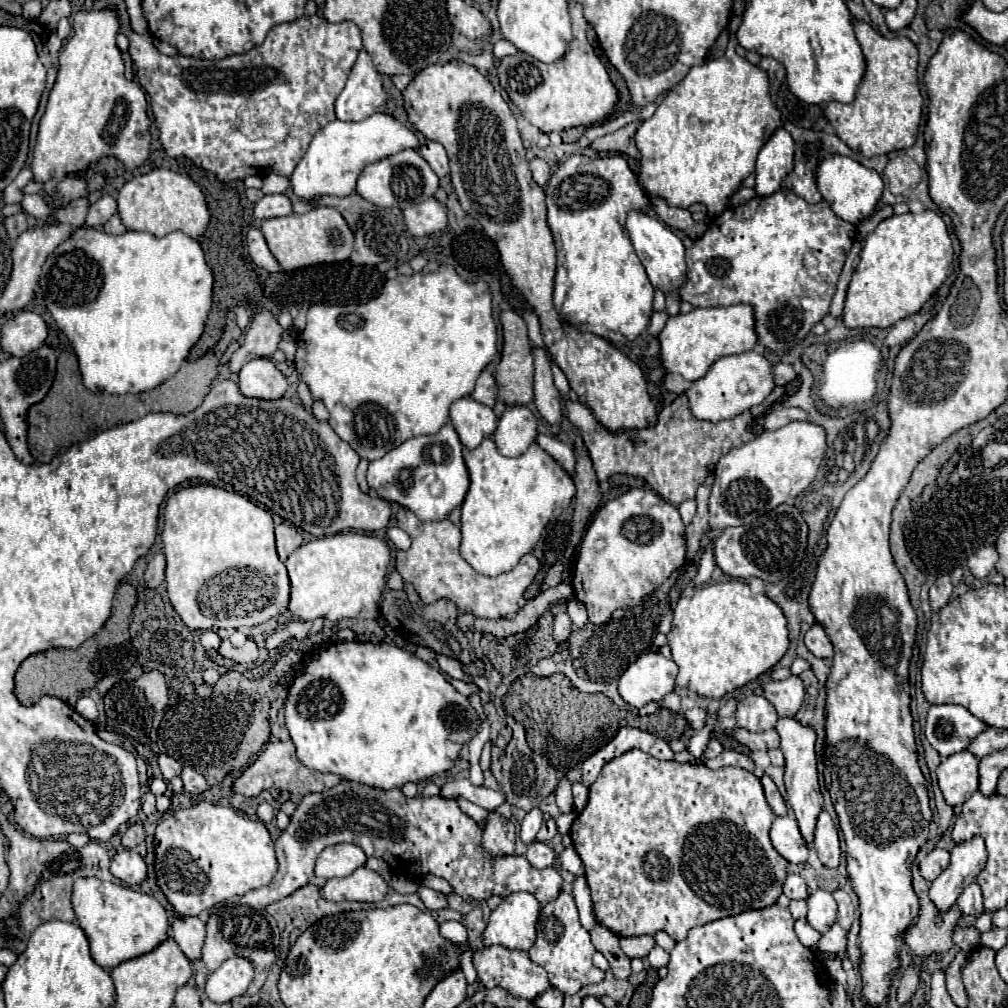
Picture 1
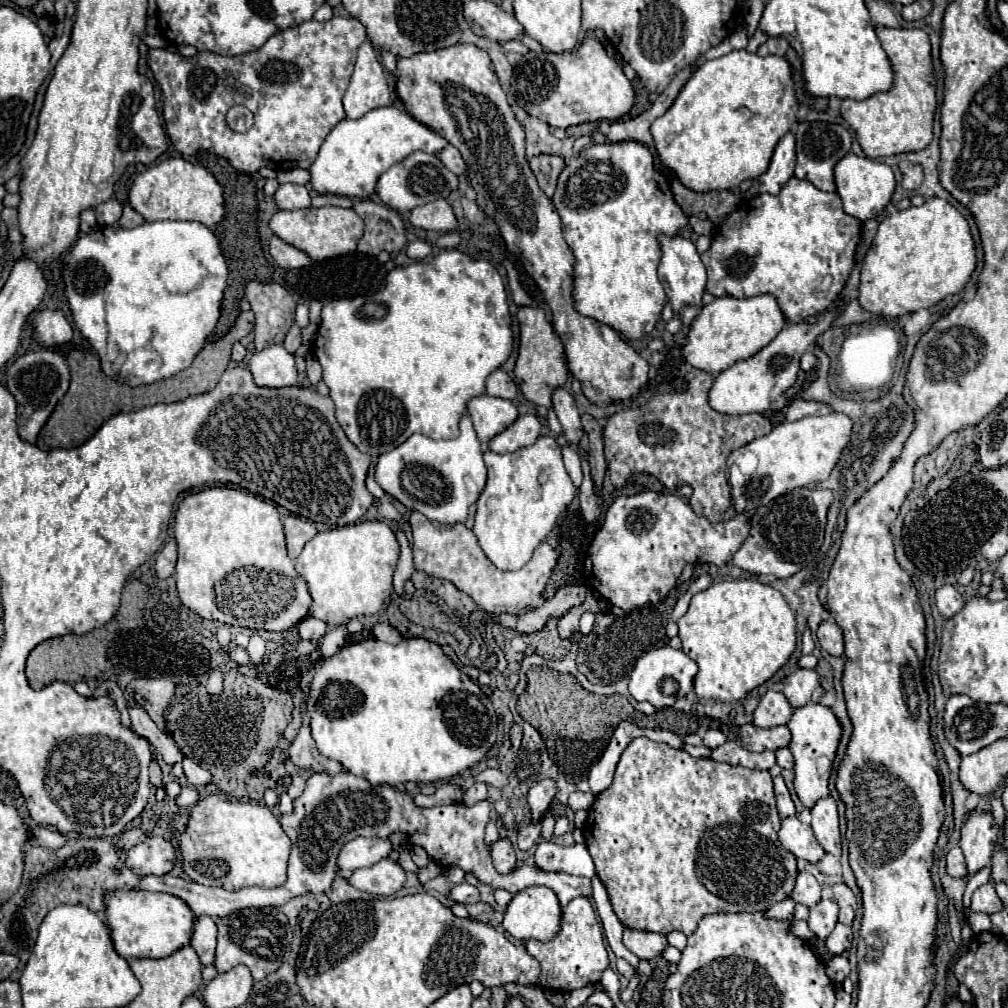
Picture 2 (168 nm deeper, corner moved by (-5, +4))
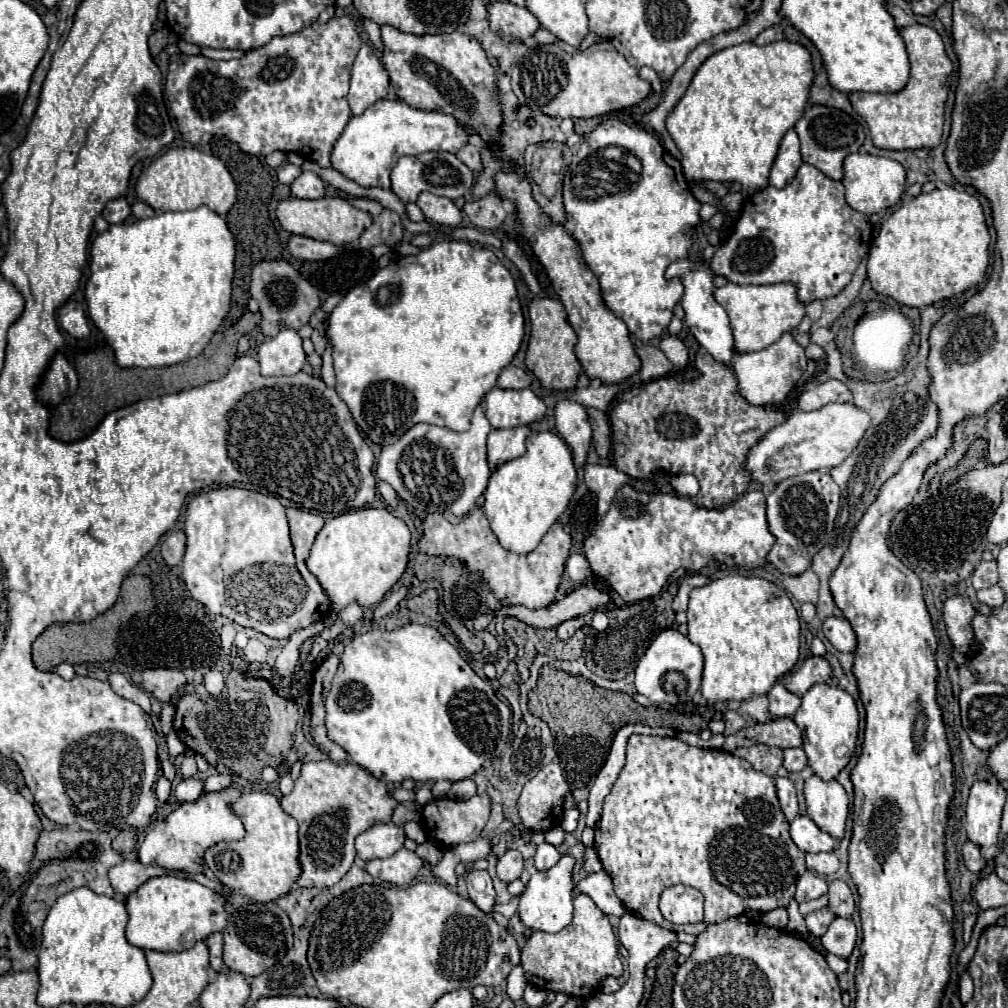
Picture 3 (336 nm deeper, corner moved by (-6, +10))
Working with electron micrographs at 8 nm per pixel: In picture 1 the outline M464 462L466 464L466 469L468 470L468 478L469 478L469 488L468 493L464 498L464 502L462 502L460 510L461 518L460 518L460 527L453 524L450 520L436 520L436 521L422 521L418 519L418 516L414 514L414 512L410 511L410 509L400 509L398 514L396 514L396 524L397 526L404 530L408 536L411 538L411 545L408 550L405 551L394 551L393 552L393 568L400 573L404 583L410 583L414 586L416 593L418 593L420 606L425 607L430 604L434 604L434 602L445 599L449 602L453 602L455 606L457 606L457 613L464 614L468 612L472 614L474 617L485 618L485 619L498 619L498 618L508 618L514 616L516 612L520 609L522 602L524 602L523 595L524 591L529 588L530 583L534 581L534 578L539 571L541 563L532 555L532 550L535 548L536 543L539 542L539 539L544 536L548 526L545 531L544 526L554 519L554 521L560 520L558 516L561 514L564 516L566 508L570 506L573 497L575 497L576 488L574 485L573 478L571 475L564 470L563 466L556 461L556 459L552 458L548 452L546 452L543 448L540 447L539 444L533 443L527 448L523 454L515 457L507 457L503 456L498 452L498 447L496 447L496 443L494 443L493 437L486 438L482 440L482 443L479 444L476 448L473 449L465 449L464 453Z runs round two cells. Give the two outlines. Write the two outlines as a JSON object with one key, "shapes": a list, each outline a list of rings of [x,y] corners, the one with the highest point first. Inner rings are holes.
{"shapes":[[[[491,437],[482,440],[482,443],[476,448],[465,449],[463,456],[466,469],[468,470],[469,488],[468,493],[464,498],[464,502],[462,502],[460,507],[460,510],[462,510],[462,517],[460,518],[459,527],[461,530],[461,541],[459,547],[460,556],[462,556],[462,558],[464,558],[464,560],[466,560],[466,562],[468,562],[468,564],[470,564],[470,566],[476,570],[476,572],[479,572],[479,574],[489,577],[498,576],[504,572],[512,570],[512,568],[518,564],[520,559],[522,559],[522,556],[532,552],[533,548],[536,546],[536,543],[539,542],[539,539],[544,536],[548,528],[547,526],[545,531],[542,533],[544,526],[546,526],[546,524],[548,524],[552,518],[557,518],[552,521],[554,522],[560,520],[560,518],[558,518],[560,514],[561,518],[564,516],[566,508],[570,506],[573,497],[575,497],[576,488],[574,481],[573,478],[571,478],[571,475],[564,470],[563,466],[558,463],[556,459],[552,458],[552,456],[550,456],[550,454],[548,454],[548,452],[541,448],[537,443],[530,444],[527,450],[524,451],[523,454],[520,454],[520,456],[507,457],[498,452],[498,447],[496,447],[496,443],[494,443],[493,437]]],[[[402,508],[396,514],[396,524],[410,536],[411,545],[408,550],[393,552],[393,568],[404,583],[414,586],[422,607],[445,599],[457,606],[459,614],[468,612],[485,619],[512,617],[524,602],[524,591],[534,581],[541,565],[528,553],[512,570],[494,577],[483,576],[460,556],[461,530],[450,520],[422,521],[410,509]]]]}

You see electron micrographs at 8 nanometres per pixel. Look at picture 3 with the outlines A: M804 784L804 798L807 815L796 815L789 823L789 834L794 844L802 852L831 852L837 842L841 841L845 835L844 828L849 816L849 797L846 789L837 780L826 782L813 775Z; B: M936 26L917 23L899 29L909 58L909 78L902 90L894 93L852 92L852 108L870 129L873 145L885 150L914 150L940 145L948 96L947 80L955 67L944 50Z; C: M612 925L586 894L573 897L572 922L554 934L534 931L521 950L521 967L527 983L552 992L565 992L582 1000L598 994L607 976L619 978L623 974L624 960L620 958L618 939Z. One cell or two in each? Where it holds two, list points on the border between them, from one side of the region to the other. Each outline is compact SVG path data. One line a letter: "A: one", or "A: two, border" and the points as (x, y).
A: two, border (807, 814), (822, 830), (836, 843)
B: one
C: one

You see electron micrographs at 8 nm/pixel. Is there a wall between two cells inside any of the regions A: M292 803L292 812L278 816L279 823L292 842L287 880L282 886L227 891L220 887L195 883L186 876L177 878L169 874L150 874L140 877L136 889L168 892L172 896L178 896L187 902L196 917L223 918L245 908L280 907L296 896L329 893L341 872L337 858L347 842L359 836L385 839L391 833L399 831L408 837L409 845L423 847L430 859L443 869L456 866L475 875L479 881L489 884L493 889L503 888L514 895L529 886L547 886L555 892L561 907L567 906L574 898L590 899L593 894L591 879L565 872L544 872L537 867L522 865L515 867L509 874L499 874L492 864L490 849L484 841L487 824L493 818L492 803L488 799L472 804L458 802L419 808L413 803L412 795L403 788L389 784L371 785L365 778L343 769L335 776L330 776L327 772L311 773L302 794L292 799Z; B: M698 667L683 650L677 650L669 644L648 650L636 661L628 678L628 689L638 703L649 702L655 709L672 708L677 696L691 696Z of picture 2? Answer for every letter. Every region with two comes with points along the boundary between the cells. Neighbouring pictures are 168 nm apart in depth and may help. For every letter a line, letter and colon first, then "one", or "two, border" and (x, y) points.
A: one
B: one

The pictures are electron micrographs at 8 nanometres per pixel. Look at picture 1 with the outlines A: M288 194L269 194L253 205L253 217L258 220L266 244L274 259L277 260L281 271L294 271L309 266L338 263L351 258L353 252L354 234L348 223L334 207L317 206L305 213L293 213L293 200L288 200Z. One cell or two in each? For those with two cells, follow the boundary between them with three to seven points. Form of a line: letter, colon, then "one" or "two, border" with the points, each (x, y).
A: two, border (293, 213), (270, 217), (259, 222)

